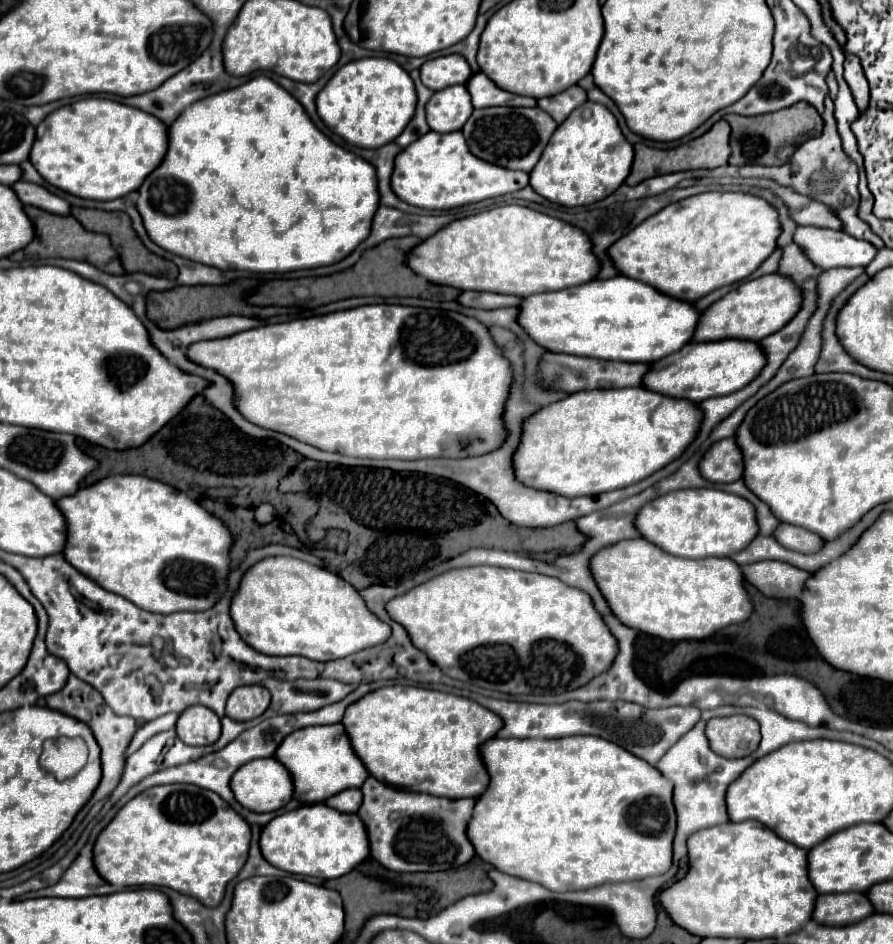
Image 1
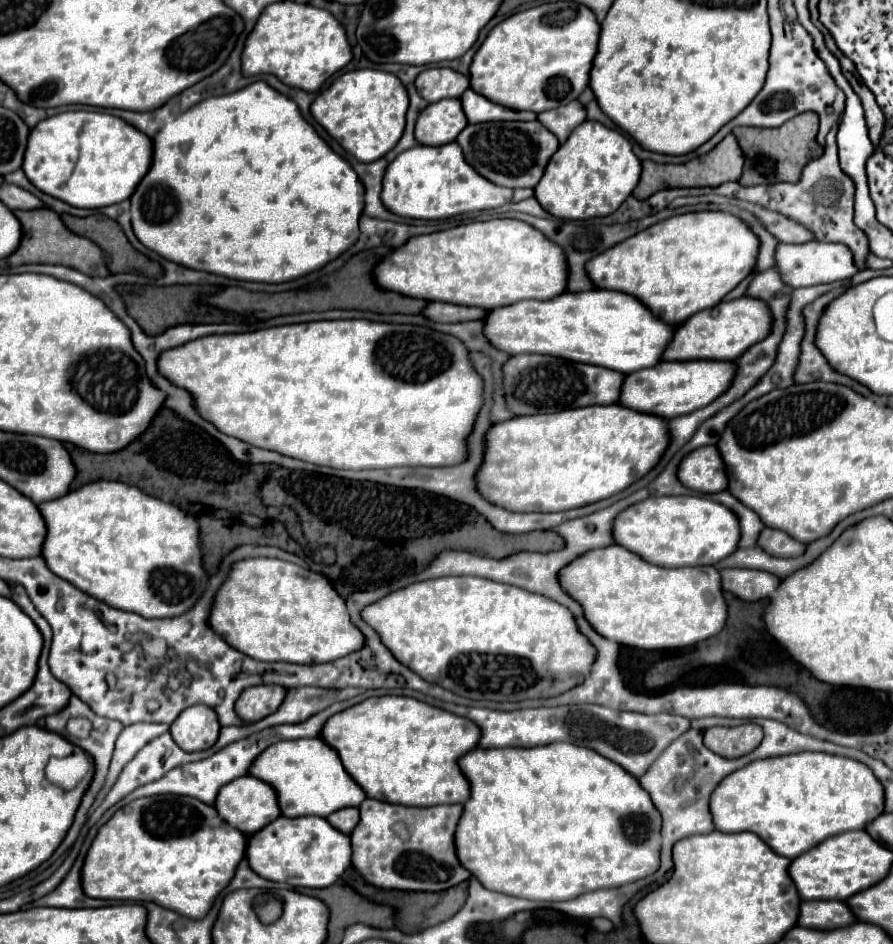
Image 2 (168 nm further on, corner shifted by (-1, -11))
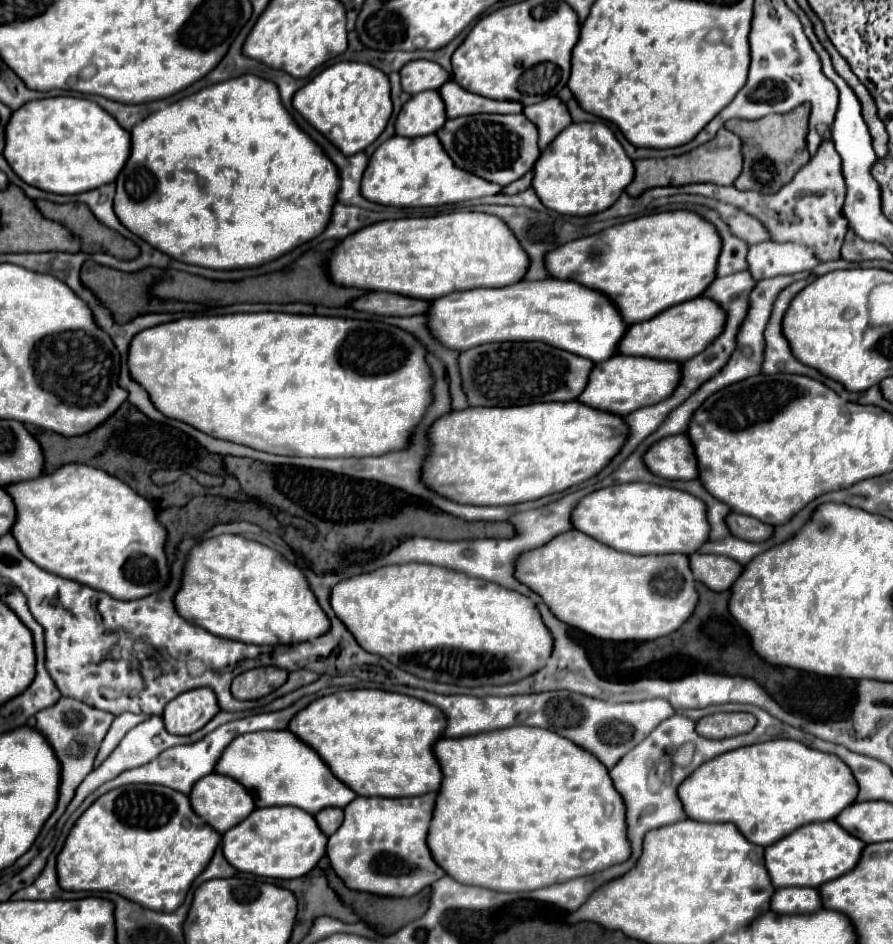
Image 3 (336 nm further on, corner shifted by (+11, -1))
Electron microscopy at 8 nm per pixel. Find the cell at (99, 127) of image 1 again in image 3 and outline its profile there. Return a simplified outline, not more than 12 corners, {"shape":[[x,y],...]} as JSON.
{"shape":[[78,97],[26,103],[4,157],[28,185],[114,183],[130,133]]}

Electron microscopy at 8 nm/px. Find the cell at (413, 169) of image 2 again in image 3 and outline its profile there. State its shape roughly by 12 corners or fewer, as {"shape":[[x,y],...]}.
{"shape":[[436,135],[390,137],[362,177],[368,201],[452,205],[500,185],[456,167]]}

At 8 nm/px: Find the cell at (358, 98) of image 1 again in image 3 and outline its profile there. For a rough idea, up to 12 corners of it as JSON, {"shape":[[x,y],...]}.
{"shape":[[340,61],[292,105],[344,155],[392,115],[390,81]]}

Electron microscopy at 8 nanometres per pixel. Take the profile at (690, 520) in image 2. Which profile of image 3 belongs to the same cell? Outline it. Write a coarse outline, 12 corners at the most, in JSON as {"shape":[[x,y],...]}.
{"shape":[[654,483],[586,495],[574,529],[632,555],[696,553],[704,501]]}

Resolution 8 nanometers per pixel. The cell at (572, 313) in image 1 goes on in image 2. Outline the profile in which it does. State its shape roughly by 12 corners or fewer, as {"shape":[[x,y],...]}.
{"shape":[[606,289],[490,309],[488,343],[624,375],[674,333]]}

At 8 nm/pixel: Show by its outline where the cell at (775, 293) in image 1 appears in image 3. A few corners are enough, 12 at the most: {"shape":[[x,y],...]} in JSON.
{"shape":[[696,297],[634,323],[620,353],[688,361],[728,315]]}

